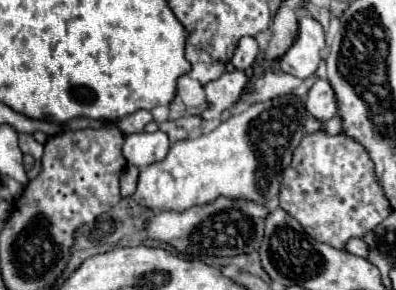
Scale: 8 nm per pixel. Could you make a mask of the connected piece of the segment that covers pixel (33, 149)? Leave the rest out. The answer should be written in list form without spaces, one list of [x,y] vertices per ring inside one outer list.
[[[18,133],[18,143],[20,143],[20,151],[22,153],[30,153],[34,159],[36,159],[36,165],[34,165],[34,171],[32,171],[32,177],[38,175],[38,167],[40,167],[40,159],[42,159],[42,151],[44,147],[28,133]]]

